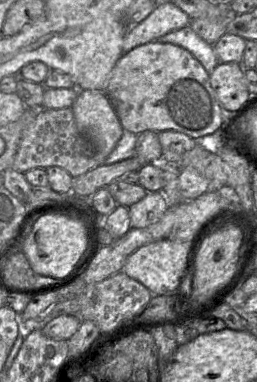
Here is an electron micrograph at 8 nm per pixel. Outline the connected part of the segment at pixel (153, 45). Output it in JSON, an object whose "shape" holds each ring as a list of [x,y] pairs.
{"shape":[[[152,41],[124,53],[105,82],[109,98],[124,130],[136,135],[146,130],[174,130],[194,139],[219,132],[227,113],[219,103],[210,84],[210,74],[188,50],[171,43]]]}

